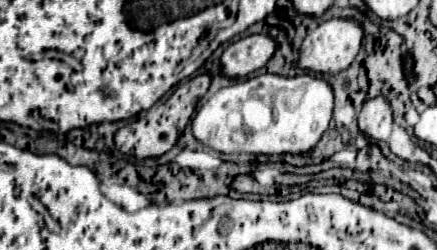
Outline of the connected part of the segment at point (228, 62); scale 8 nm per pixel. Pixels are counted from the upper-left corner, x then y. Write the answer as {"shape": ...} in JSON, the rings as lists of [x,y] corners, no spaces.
{"shape":[[[253,34],[241,38],[225,48],[221,54],[221,72],[227,78],[245,78],[263,68],[275,52],[275,42],[269,36]]]}

